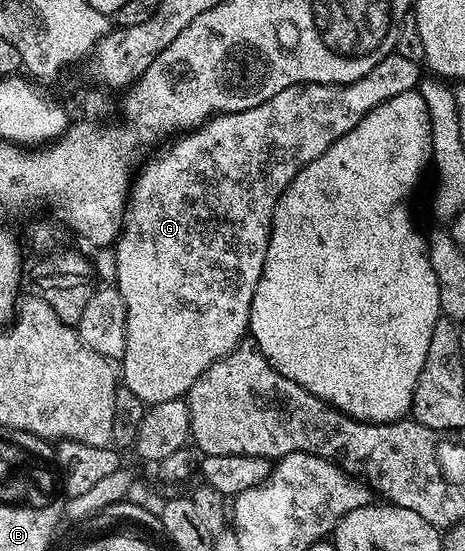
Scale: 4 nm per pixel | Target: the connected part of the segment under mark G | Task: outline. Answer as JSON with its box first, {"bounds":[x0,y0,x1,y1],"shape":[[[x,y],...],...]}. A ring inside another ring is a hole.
{"bounds":[114,55,422,406],"shape":[[[398,55],[387,56],[382,58],[382,62],[378,66],[374,66],[374,70],[370,70],[370,74],[366,74],[362,78],[358,78],[354,82],[349,84],[295,84],[290,86],[286,90],[282,90],[282,94],[278,94],[274,98],[270,98],[266,102],[262,102],[262,106],[254,106],[250,110],[245,112],[225,112],[222,116],[214,116],[212,119],[207,120],[206,123],[200,125],[199,128],[193,128],[191,132],[185,132],[177,135],[169,148],[164,148],[144,169],[135,173],[132,181],[132,187],[128,194],[128,207],[124,209],[124,226],[120,230],[120,236],[116,240],[114,245],[114,253],[116,252],[116,280],[114,280],[115,287],[120,289],[122,298],[126,302],[126,330],[128,331],[128,337],[126,338],[126,350],[124,351],[124,358],[122,361],[122,384],[123,387],[134,390],[134,394],[138,394],[138,398],[146,406],[155,406],[158,404],[165,404],[171,400],[179,400],[187,397],[190,386],[194,386],[194,382],[198,382],[198,378],[204,371],[214,363],[215,360],[220,360],[228,353],[233,352],[234,349],[241,343],[240,340],[249,331],[248,319],[250,318],[250,310],[252,309],[252,299],[256,293],[256,287],[258,282],[262,278],[264,273],[264,263],[266,262],[266,250],[268,249],[268,243],[272,237],[272,211],[276,209],[276,203],[278,198],[282,198],[282,194],[286,190],[286,186],[290,186],[290,182],[298,173],[301,172],[310,162],[314,162],[314,158],[318,158],[327,150],[334,142],[338,142],[338,138],[342,138],[342,134],[350,134],[350,130],[354,130],[354,126],[358,126],[358,122],[362,122],[362,118],[366,118],[366,114],[370,114],[370,110],[374,110],[374,106],[378,106],[382,102],[386,102],[390,98],[398,98],[398,94],[406,94],[413,91],[420,84],[422,80],[422,68],[420,64],[410,62],[410,58],[402,58]]]}

